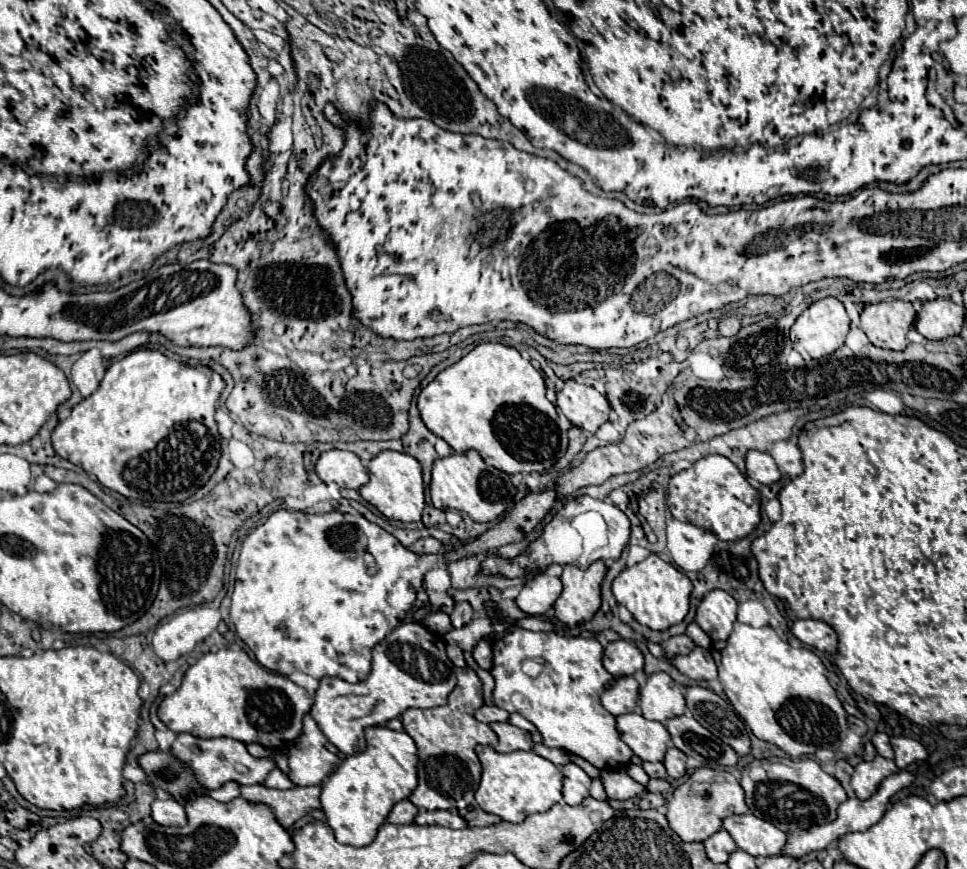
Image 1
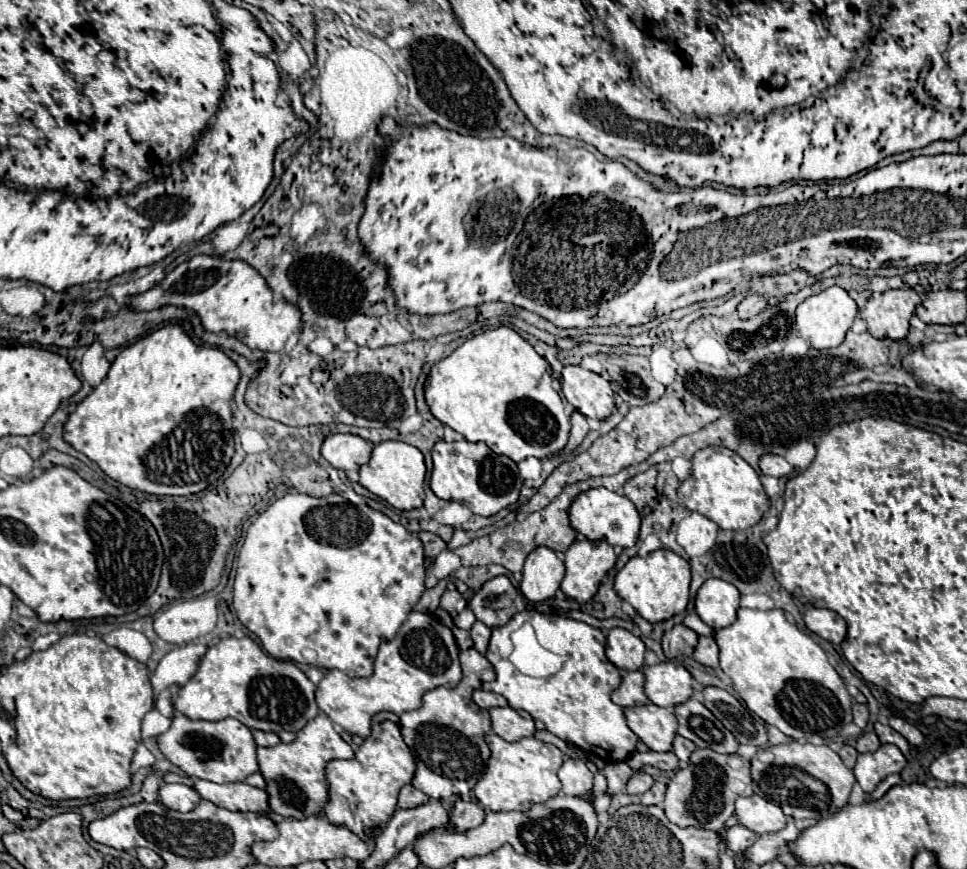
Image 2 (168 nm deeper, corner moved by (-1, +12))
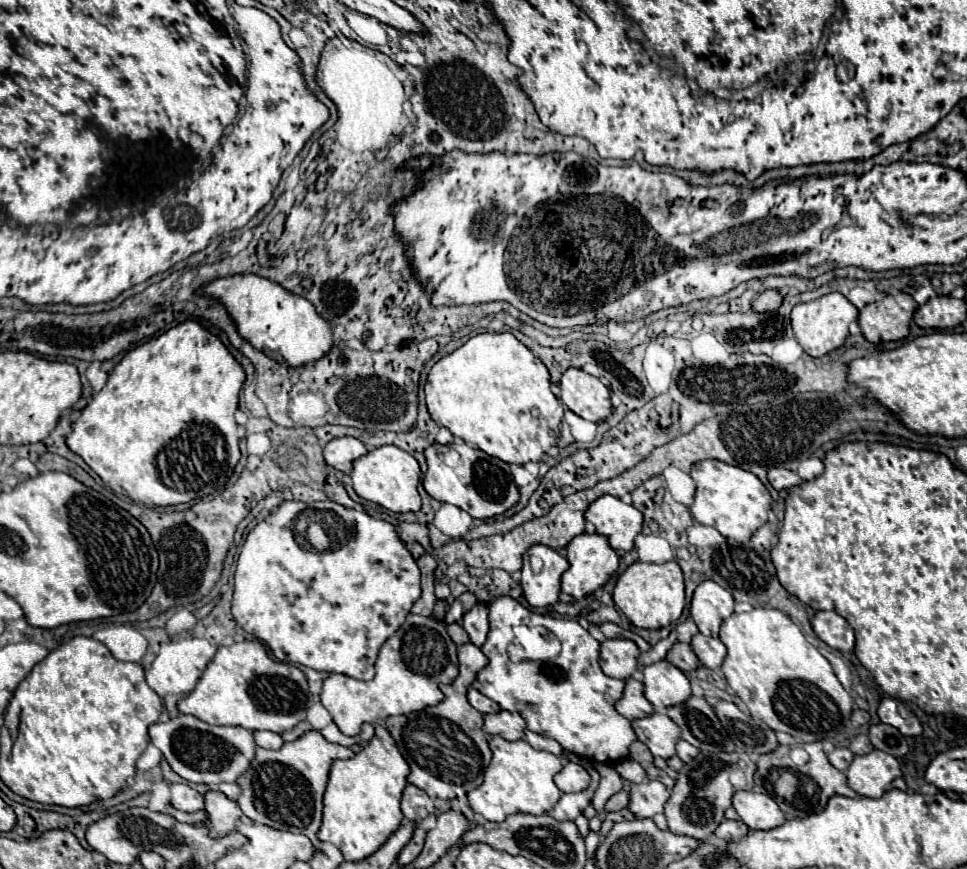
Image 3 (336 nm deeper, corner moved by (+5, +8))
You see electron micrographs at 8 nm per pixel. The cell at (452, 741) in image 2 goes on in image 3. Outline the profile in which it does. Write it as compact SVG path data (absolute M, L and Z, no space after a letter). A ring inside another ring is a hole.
M471 641L465 643L465 645L461 645L459 647L459 675L457 675L457 679L453 679L451 685L443 685L441 687L441 691L445 693L447 699L443 699L435 707L427 707L427 709L409 713L409 715L399 715L399 717L387 717L385 719L387 731L391 733L391 737L395 739L401 755L405 757L405 761L411 767L411 773L407 777L409 783L421 787L433 799L435 797L451 799L451 797L455 797L457 789L459 789L459 793L465 795L467 791L477 789L483 783L483 773L485 773L485 769L487 769L487 765L491 761L491 749L487 745L485 733L481 731L481 727L483 727L483 715L469 705L469 701L467 701L467 689L473 683L475 675L485 667L485 663L487 663L487 659L485 659L485 655L483 655L483 651L479 647L475 647Z

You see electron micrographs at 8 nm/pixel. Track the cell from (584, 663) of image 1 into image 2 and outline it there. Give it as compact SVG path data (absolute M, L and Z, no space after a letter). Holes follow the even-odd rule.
M521 611L507 625L493 629L485 657L491 661L497 679L493 683L485 683L483 689L503 695L513 709L527 711L533 719L541 719L547 731L559 739L595 753L605 763L625 761L635 751L637 735L627 727L623 709L609 697L611 691L619 687L621 675L619 669L605 657L605 635L601 629L559 615L551 617L537 611ZM527 621L531 621L539 639L543 639L543 647L551 647L551 651L559 651L559 655L569 655L569 665L565 665L559 675L535 679L511 667L511 661L507 659L511 653L509 635L515 627L521 627Z

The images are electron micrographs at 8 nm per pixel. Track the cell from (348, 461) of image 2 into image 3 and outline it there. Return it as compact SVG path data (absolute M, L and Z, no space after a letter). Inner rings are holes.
M339 437L339 439L331 439L325 447L323 447L323 455L325 461L335 467L337 471L343 473L351 473L353 461L357 461L359 457L363 457L367 453L367 447L355 439L355 437Z

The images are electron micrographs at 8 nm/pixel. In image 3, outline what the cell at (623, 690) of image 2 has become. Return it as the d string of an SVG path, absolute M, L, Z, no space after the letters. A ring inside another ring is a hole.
M627 679L623 697L621 697L621 701L617 701L615 709L629 721L643 719L653 713L653 705L643 695L643 683L639 683L635 679Z

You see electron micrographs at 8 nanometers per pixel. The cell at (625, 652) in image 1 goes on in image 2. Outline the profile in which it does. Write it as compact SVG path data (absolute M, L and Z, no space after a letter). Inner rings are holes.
M613 627L607 633L605 653L615 667L625 669L625 671L633 671L633 669L639 669L643 665L645 645L631 631L621 629L621 627Z

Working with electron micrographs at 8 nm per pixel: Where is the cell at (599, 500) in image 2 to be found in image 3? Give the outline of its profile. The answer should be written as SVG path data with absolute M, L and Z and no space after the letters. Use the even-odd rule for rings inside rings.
M611 495L591 503L585 517L597 527L599 535L609 539L615 551L631 551L635 537L643 529L643 513Z

